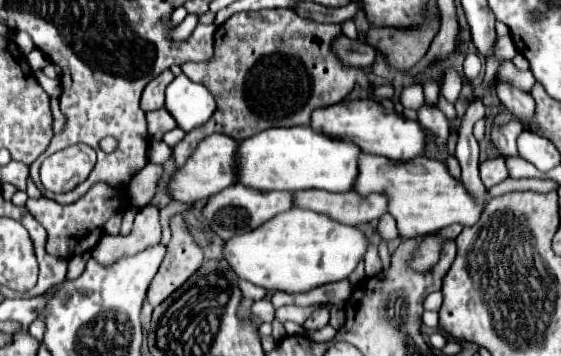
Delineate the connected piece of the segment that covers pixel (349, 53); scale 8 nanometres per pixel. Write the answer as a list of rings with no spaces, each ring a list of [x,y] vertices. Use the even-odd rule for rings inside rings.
[[[345,34],[335,36],[335,52],[339,54],[339,60],[345,66],[355,66],[355,68],[365,68],[371,66],[377,52],[373,46],[363,44],[359,38],[351,40]]]

